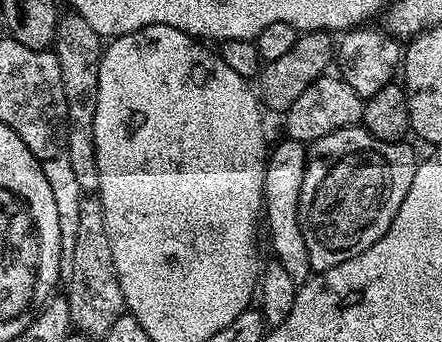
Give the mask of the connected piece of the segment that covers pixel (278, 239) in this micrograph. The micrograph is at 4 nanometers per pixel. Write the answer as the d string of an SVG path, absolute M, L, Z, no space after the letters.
M282 138L278 144L269 149L266 157L266 173L264 174L264 224L270 227L270 248L274 251L273 259L288 272L296 282L310 279L312 269L308 262L308 248L304 246L304 238L298 224L298 203L300 202L301 182L304 181L307 145L299 140Z

